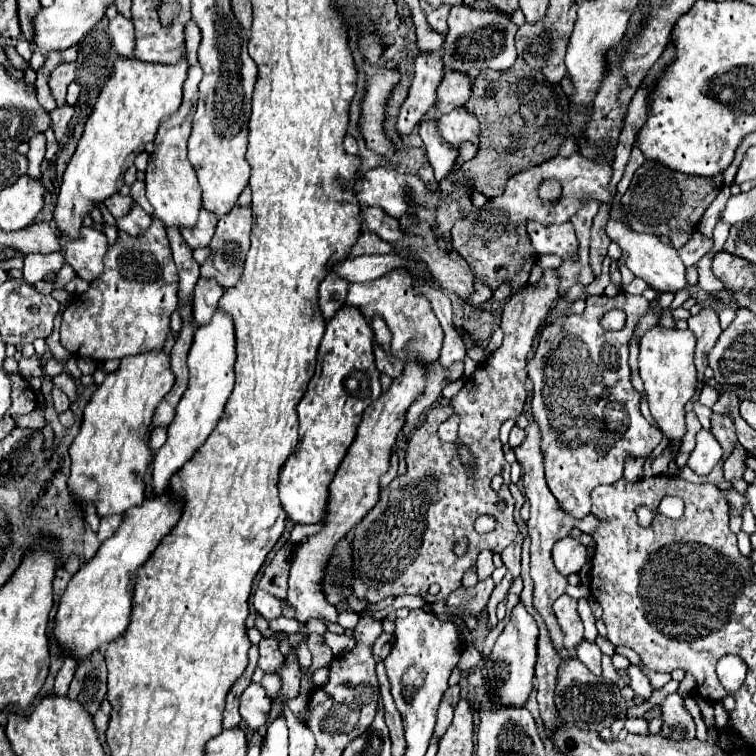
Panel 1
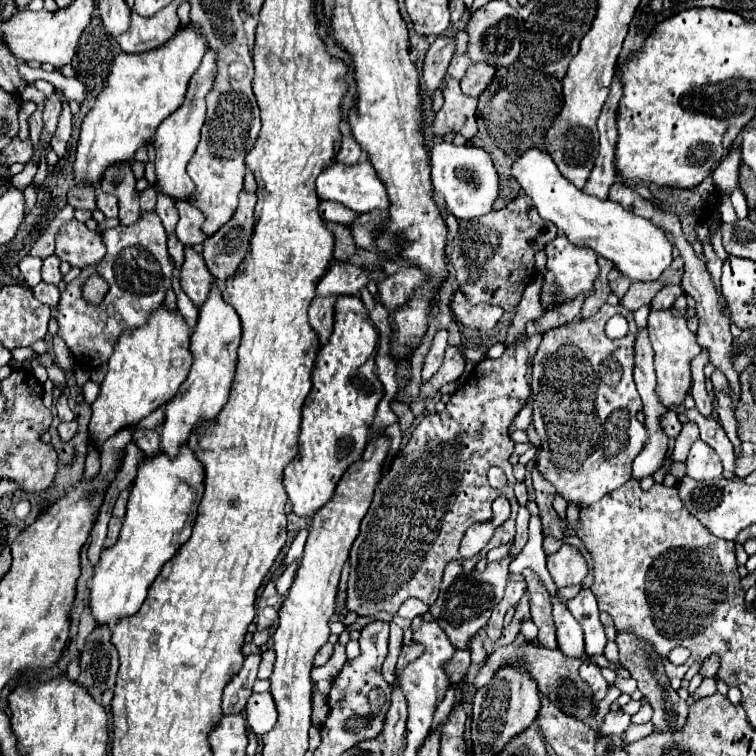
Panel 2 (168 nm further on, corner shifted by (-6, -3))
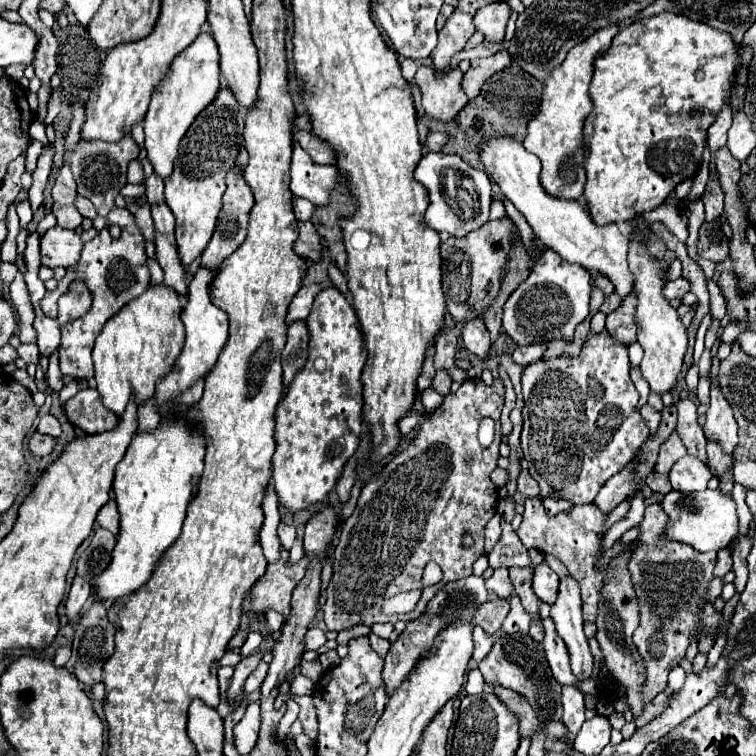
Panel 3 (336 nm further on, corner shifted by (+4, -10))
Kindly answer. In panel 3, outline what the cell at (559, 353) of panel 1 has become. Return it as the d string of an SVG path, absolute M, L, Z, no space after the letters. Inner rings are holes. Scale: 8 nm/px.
M606 331L590 335L586 347L574 359L562 355L562 359L552 359L550 363L536 361L528 365L522 375L522 393L522 451L528 461L528 471L540 487L540 497L568 499L574 505L592 503L600 487L634 459L638 447L648 437L648 427L638 413L638 391L630 381L628 349L622 347L622 343L614 343Z

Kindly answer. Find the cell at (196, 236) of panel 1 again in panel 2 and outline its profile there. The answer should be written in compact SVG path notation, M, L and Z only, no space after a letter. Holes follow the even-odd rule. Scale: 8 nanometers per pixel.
M190 202L188 204L176 204L180 212L180 220L176 226L176 236L184 246L196 246L206 240L206 234L202 232L202 224L206 222L206 216L194 208Z

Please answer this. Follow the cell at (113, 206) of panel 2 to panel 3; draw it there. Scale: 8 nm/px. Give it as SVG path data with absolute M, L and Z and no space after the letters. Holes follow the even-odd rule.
M76 197L74 207L80 211L80 215L82 215L82 217L88 217L88 219L94 219L94 217L96 217L94 205L92 205L92 203L90 203L86 197Z

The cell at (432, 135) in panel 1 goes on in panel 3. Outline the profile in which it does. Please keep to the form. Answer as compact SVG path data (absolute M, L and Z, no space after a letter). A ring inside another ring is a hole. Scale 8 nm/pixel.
M426 153L414 173L430 193L430 207L424 215L424 221L430 229L442 233L446 231L452 237L466 237L470 231L482 227L490 215L490 181L484 171L472 169L458 155L446 153Z

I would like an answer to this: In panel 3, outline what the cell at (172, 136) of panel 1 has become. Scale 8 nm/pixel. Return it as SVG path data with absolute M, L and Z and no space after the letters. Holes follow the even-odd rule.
M202 31L198 39L194 39L182 53L174 57L170 63L170 71L164 79L154 87L150 107L144 117L144 147L148 151L148 159L154 165L154 173L160 177L168 177L178 155L178 145L182 135L188 131L196 115L212 103L212 99L220 91L220 71L218 71L218 47L210 33Z

